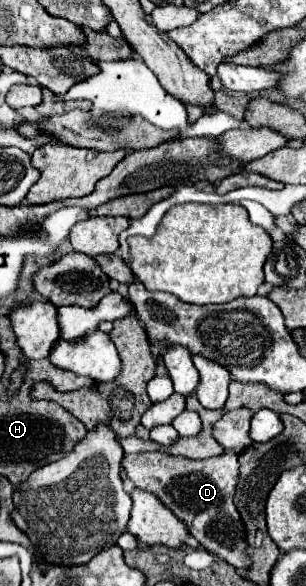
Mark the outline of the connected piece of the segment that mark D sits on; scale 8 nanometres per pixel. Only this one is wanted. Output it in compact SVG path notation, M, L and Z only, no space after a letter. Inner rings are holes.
M162 452L126 454L122 458L128 478L136 488L158 496L180 520L190 528L190 534L212 554L220 556L236 570L250 570L246 528L234 504L240 464L236 454L222 454L206 460L190 460L182 456L166 456Z

